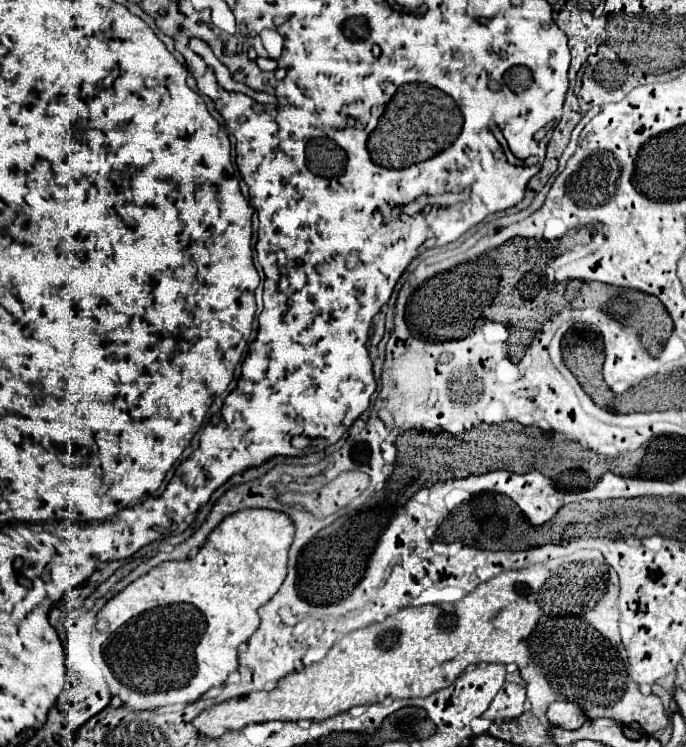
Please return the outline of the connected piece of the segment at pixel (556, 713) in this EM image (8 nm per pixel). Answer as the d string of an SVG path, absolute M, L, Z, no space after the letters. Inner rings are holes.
M570 701L552 703L546 715L552 725L570 729L570 731L578 729L587 720L587 716L578 703L570 703Z

